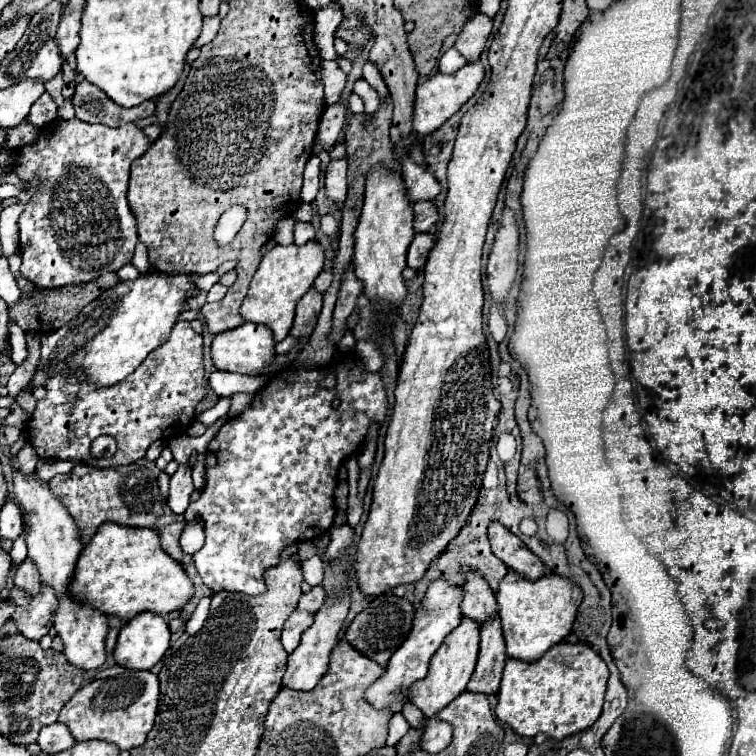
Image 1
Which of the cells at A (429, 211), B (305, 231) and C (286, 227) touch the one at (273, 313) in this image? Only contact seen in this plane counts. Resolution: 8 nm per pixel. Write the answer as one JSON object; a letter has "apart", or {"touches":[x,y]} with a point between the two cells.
{"A":"apart","B":{"touches":[304,242]},"C":{"touches":[285,245]}}

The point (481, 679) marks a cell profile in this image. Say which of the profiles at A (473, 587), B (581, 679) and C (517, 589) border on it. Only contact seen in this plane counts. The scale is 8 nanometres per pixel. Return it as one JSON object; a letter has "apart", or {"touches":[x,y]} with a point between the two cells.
{"A":{"touches":[489,619]},"B":{"touches":[502,676]},"C":{"touches":[503,637]}}

